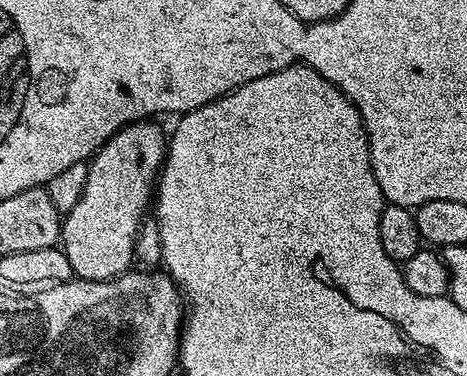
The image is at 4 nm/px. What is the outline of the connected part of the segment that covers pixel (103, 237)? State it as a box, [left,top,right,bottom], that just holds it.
[59,121,167,279]

